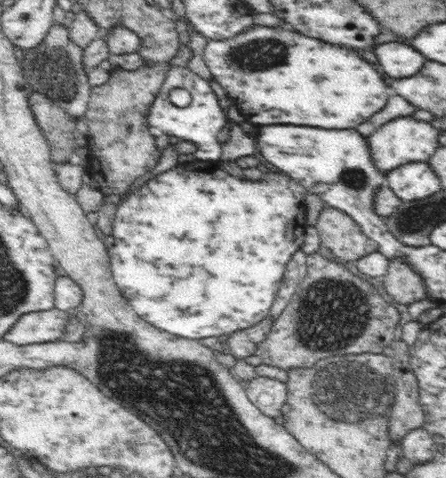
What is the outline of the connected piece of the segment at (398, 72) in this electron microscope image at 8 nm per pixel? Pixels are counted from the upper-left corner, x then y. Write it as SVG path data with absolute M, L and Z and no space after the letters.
M389 42L375 48L375 56L379 58L377 70L383 70L387 76L397 80L416 75L427 62L412 46L401 42Z

